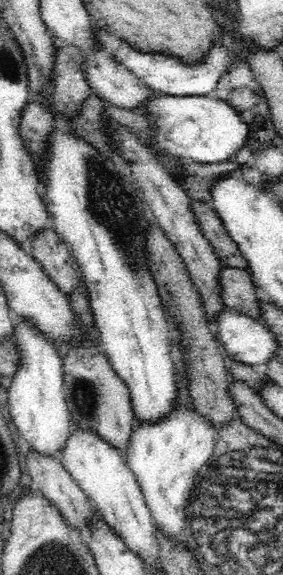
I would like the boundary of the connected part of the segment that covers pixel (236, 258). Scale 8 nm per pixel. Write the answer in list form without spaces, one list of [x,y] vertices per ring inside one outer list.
[[[193,199],[191,209],[200,225],[201,233],[209,240],[217,258],[225,268],[248,269],[248,261],[239,250],[237,242],[228,234],[224,221],[210,202]]]

